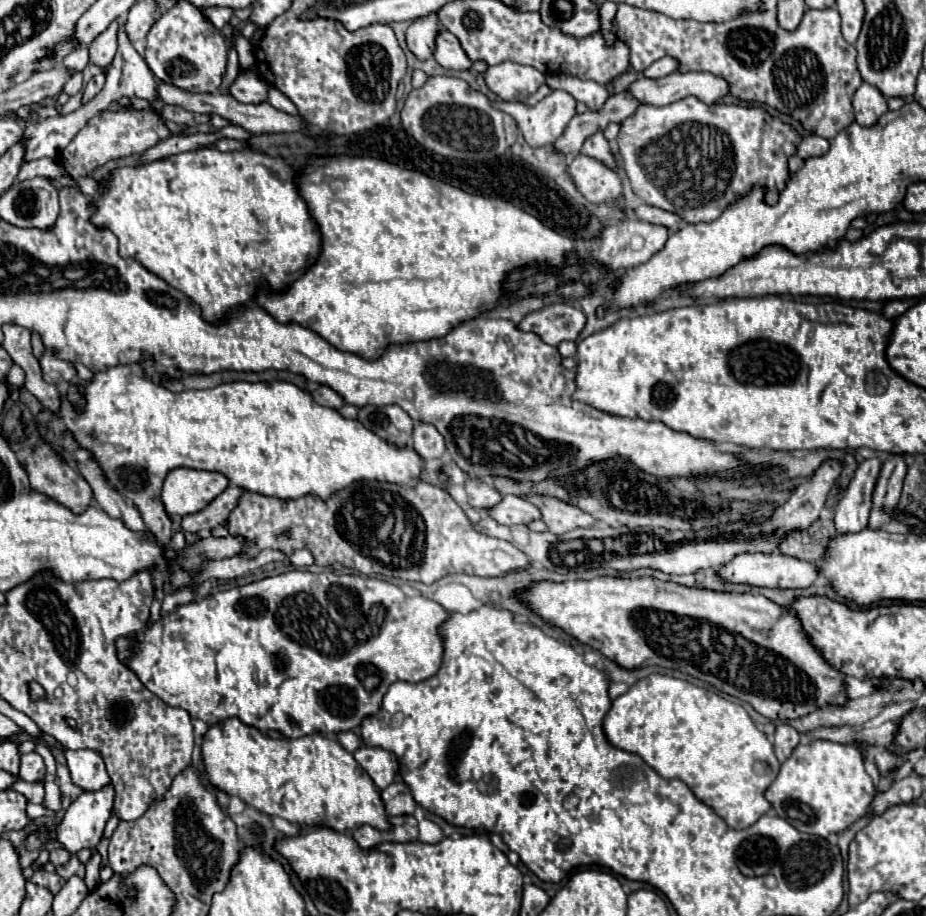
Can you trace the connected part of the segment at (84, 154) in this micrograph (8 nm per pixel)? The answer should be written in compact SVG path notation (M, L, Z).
M107 112L93 116L69 142L69 146L61 152L61 162L73 162L73 176L87 176L97 166L103 166L105 162L113 158L123 158L129 154L145 152L147 148L155 146L159 140L165 140L171 136L167 126L163 124L161 116L155 112Z

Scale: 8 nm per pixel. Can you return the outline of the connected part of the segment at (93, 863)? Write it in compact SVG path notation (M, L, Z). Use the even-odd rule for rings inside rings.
M95 852L95 856L93 856L93 858L89 860L89 864L87 864L85 884L87 884L87 888L89 888L89 890L97 888L97 884L99 884L99 860L101 860L101 856Z

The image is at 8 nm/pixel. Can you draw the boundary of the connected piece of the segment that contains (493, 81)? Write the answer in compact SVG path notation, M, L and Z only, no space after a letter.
M503 62L489 66L489 70L485 72L485 82L501 100L523 102L525 94L531 96L545 82L545 74L541 74L533 66Z

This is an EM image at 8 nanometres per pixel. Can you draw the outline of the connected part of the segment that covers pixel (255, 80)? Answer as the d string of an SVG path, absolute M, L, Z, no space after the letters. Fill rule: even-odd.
M255 68L239 70L235 82L229 86L229 94L245 104L259 104L267 100L267 82L257 74Z

